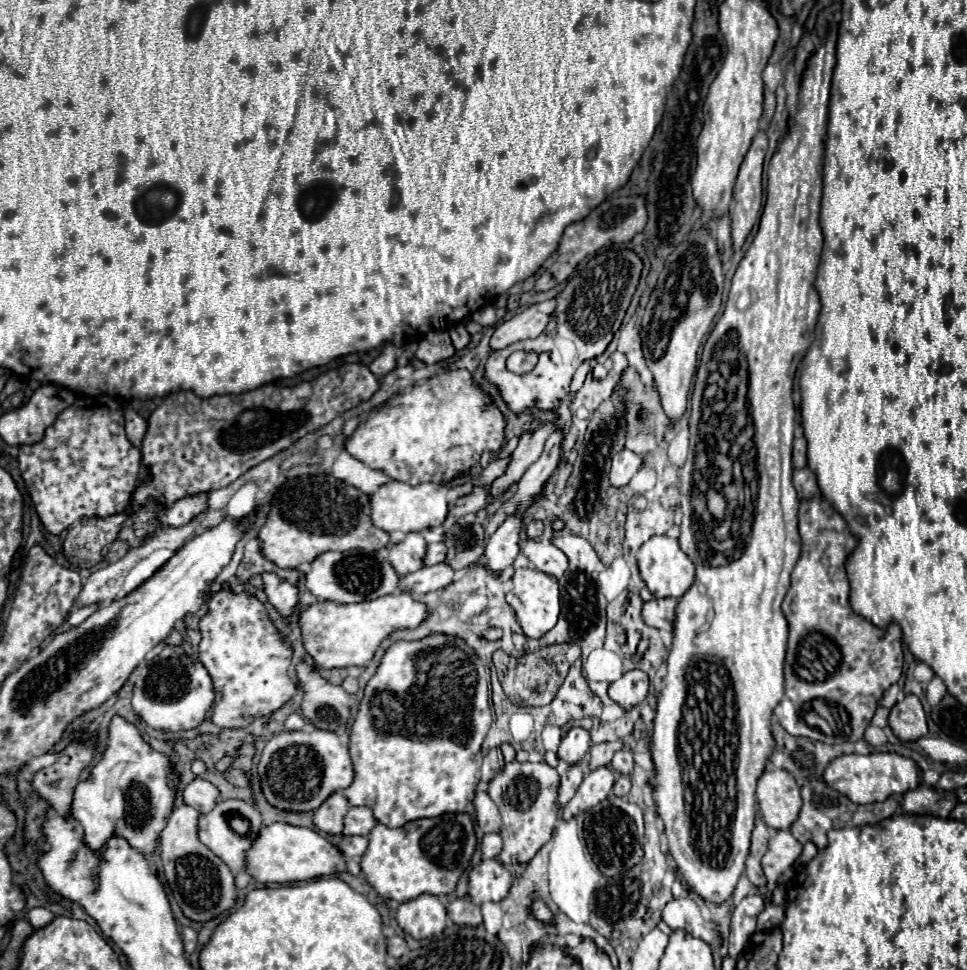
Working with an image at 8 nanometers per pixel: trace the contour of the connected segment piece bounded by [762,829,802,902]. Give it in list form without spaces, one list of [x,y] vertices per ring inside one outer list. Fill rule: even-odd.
[[[788,829],[774,831],[774,835],[768,841],[768,851],[762,859],[768,889],[766,902],[770,901],[772,891],[777,887],[778,875],[784,873],[800,857],[800,853],[802,853],[802,845],[792,837]]]

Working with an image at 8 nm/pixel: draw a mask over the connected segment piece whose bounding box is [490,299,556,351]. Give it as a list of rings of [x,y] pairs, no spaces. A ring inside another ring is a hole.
[[[554,299],[544,301],[544,303],[536,303],[536,305],[522,309],[520,313],[516,313],[510,321],[504,321],[502,325],[498,325],[494,335],[490,337],[492,351],[504,349],[504,347],[508,347],[516,341],[522,341],[522,339],[538,337],[544,331],[554,307],[556,307]]]

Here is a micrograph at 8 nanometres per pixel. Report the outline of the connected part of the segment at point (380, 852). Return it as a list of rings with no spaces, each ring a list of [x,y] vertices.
[[[446,813],[434,819],[416,819],[400,829],[390,829],[382,823],[376,823],[368,835],[368,841],[370,845],[360,861],[362,875],[382,897],[398,903],[410,901],[422,893],[452,893],[476,847],[474,825],[466,813]]]

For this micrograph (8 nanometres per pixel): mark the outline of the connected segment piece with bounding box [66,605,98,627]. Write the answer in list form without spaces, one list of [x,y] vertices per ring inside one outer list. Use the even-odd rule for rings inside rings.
[[[90,605],[90,607],[82,607],[82,609],[76,609],[76,611],[72,611],[70,613],[70,617],[68,617],[68,627],[78,627],[84,619],[88,619],[88,615],[92,615],[92,611],[96,611],[96,607],[98,605]]]

